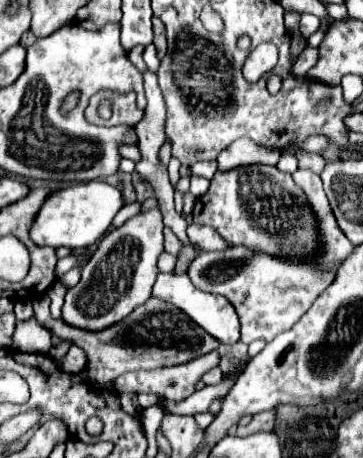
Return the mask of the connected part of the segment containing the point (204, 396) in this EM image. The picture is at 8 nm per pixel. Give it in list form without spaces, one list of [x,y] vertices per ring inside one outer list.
[[[249,356],[241,358],[239,364],[237,364],[237,370],[231,372],[231,374],[225,374],[219,384],[205,386],[205,388],[193,392],[189,398],[181,400],[181,402],[169,402],[165,398],[159,398],[159,404],[167,404],[173,414],[189,414],[189,416],[193,416],[197,412],[205,412],[205,410],[209,410],[209,406],[215,400],[221,400],[221,398],[225,398],[229,394],[229,390],[235,384],[235,378],[241,374],[241,368],[247,364],[247,360],[249,360]]]

